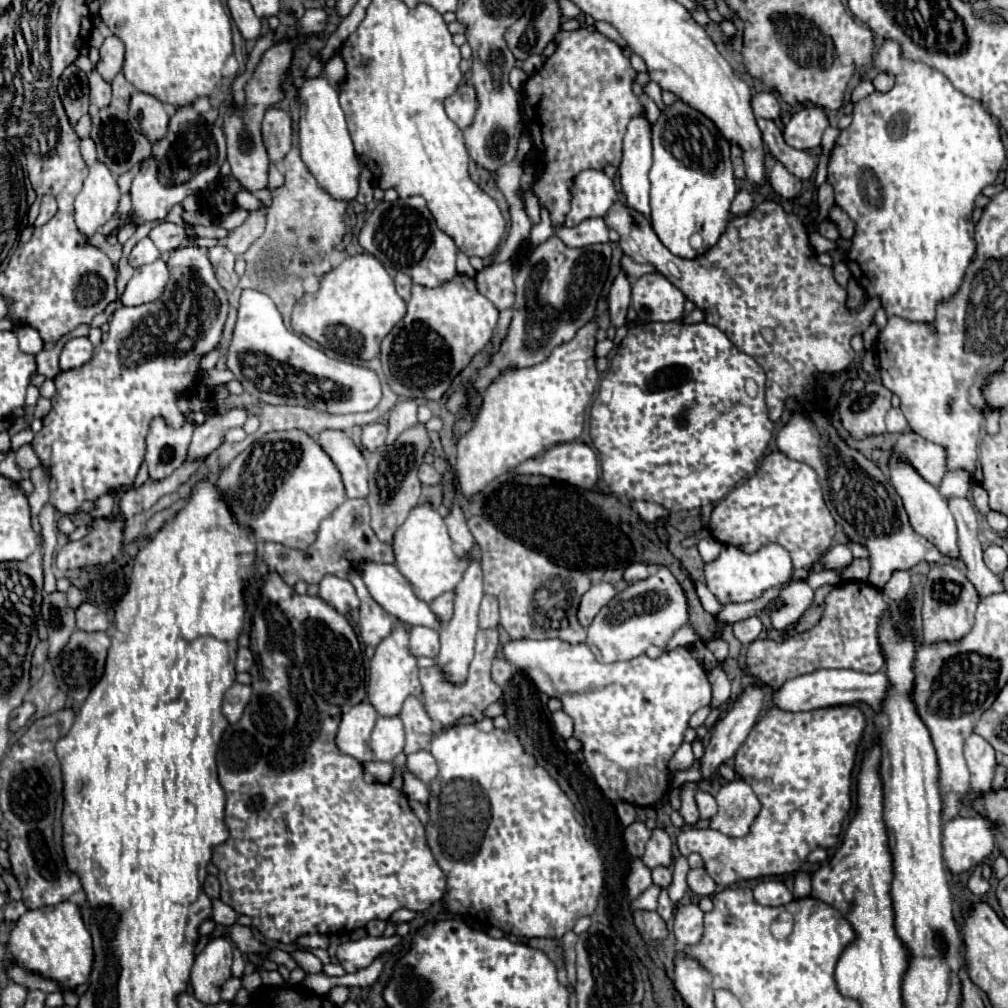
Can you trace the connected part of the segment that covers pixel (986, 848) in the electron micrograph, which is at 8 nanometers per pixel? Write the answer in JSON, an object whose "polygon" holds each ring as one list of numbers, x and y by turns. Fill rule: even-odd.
{"polygon":[[980,815,956,817,944,823,942,857,950,875,960,875,982,863,994,849,996,823]]}

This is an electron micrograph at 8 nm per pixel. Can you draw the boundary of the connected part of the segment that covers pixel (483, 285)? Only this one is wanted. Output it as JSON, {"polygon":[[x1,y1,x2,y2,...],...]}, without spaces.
{"polygon":[[512,259,500,265,484,267,476,275,476,285,486,299,490,299,496,307,502,307,502,301,510,301,510,285,514,285]]}

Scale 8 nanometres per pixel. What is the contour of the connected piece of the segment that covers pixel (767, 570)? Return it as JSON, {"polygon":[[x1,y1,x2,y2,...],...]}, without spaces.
{"polygon":[[776,543,760,547,756,553,744,553,736,545,722,545,720,555,714,561,704,565,706,585,718,597,718,601,724,605,752,601,752,599,760,597,766,589,786,583,790,579,792,571,794,571,794,567,792,567,788,551]]}

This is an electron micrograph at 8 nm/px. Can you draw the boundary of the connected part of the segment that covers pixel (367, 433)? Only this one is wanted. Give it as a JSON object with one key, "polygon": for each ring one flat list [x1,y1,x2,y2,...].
{"polygon":[[370,423,362,429,362,445,372,453,376,451,376,447,384,445,386,441,386,431,388,427,384,423]]}

